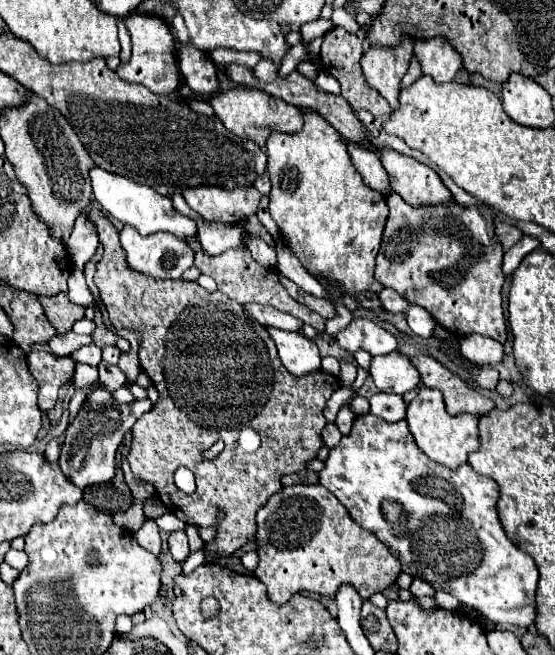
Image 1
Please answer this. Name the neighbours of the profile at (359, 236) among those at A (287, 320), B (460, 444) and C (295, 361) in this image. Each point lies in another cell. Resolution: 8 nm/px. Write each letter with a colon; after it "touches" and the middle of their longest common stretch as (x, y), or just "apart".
A: apart
B: apart
C: apart

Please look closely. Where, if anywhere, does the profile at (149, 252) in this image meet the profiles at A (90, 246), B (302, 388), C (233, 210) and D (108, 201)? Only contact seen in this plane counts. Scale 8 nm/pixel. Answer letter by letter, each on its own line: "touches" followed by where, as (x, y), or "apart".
A: apart
B: touches (136, 271)
C: apart
D: touches (155, 232)

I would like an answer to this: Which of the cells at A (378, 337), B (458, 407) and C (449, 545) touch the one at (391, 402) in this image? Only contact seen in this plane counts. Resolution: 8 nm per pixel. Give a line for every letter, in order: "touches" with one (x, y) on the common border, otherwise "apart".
A: apart
B: apart
C: touches (384, 419)

